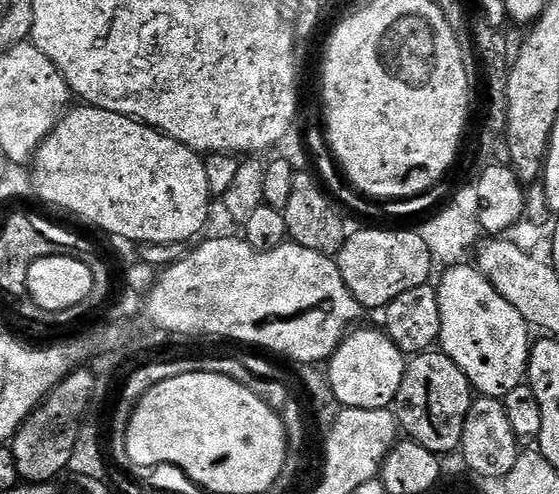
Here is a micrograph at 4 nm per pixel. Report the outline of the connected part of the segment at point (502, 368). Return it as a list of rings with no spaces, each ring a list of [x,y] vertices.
[[[472,264],[447,267],[436,286],[438,312],[440,313],[439,349],[447,354],[472,383],[473,391],[486,398],[504,400],[507,394],[518,388],[525,381],[528,373],[528,356],[530,353],[530,327],[522,312],[514,308],[496,289],[488,283],[488,277],[480,273]]]

